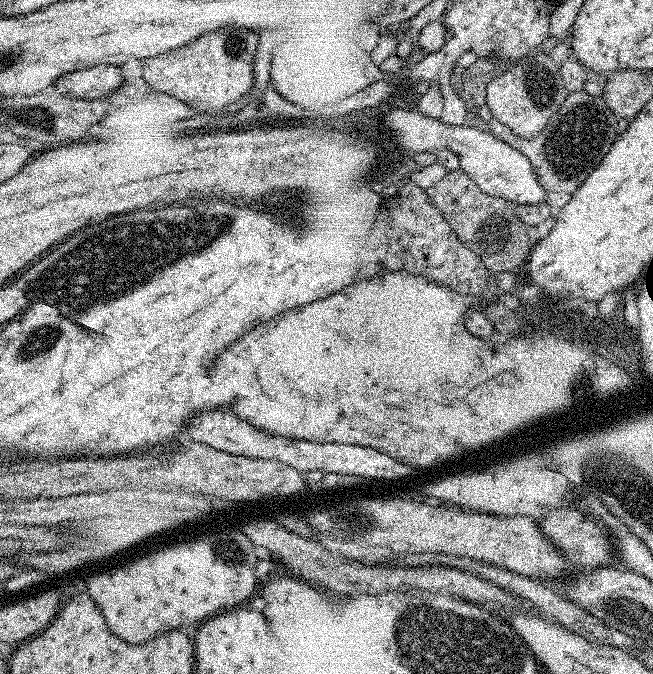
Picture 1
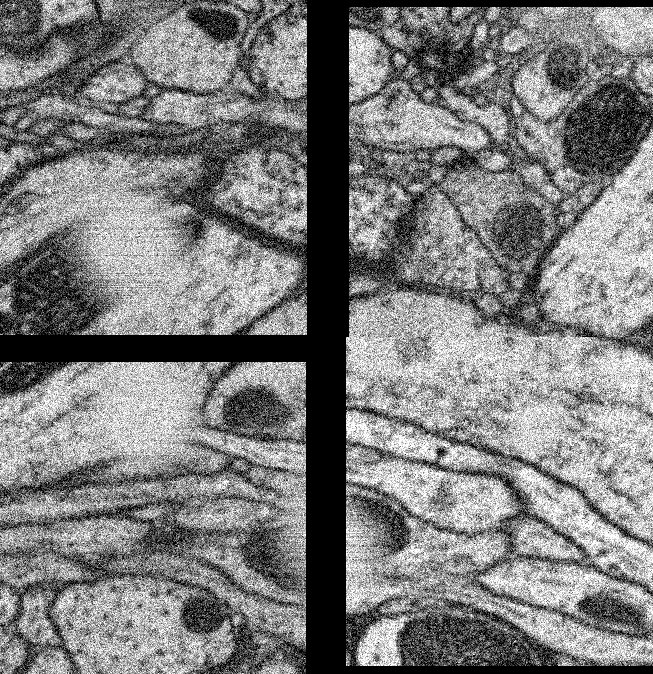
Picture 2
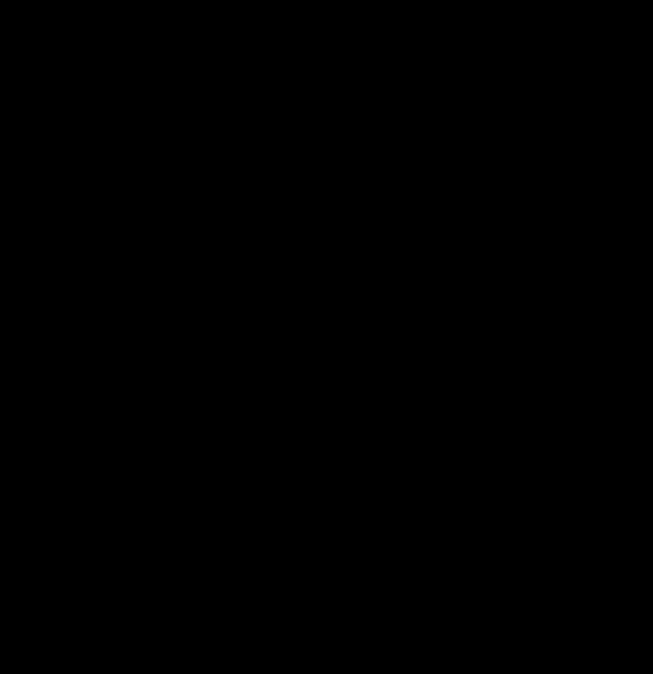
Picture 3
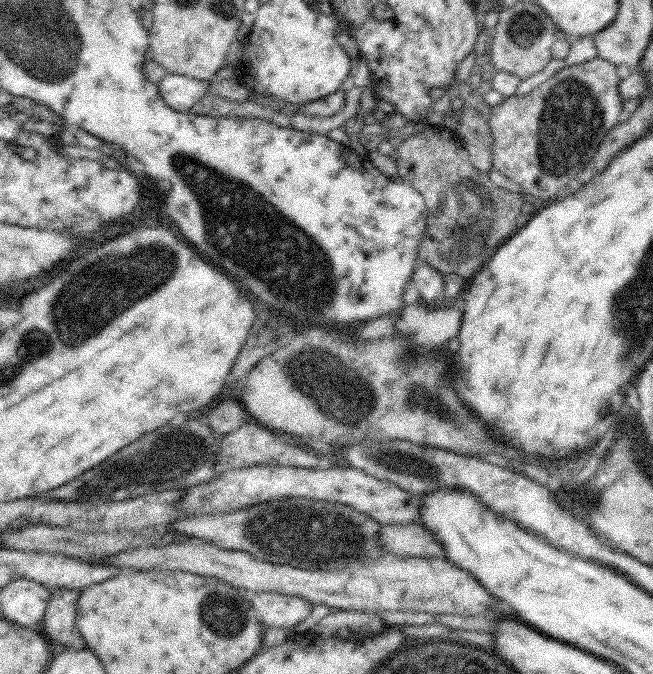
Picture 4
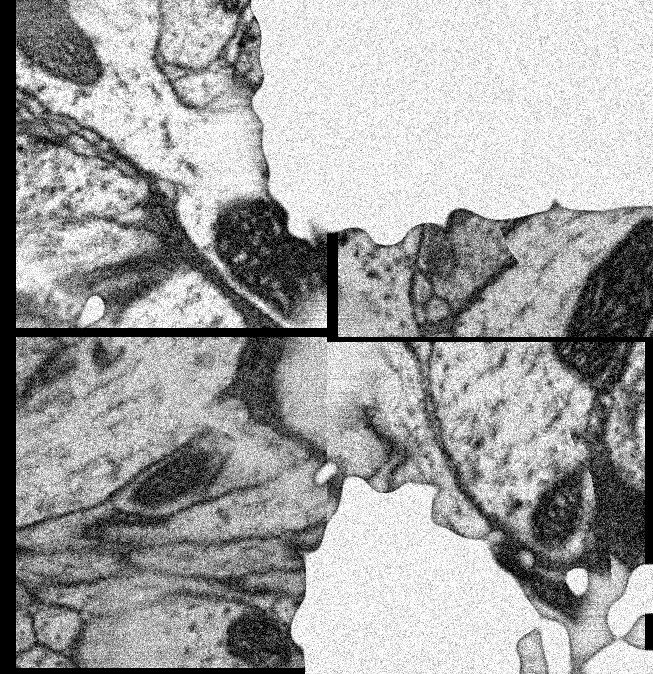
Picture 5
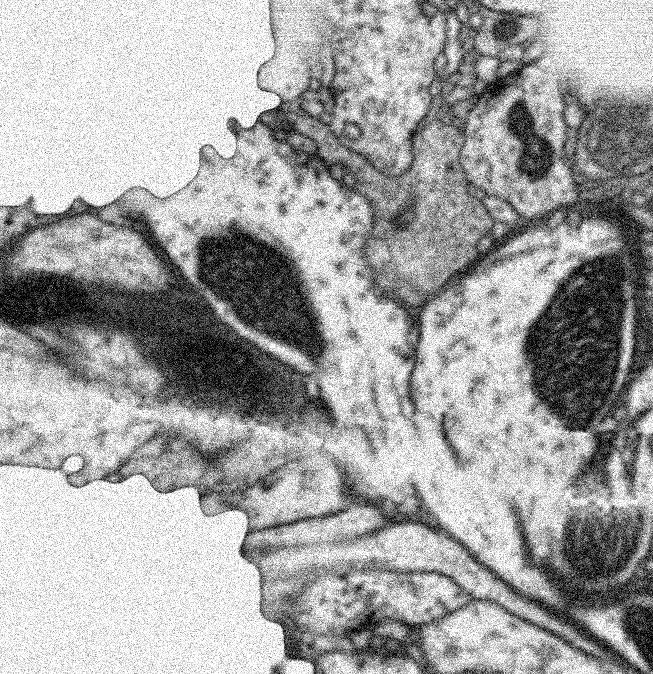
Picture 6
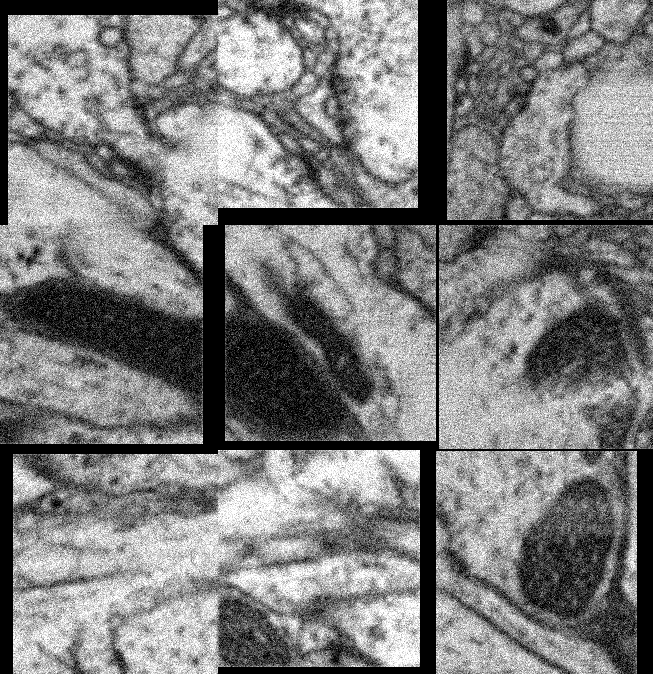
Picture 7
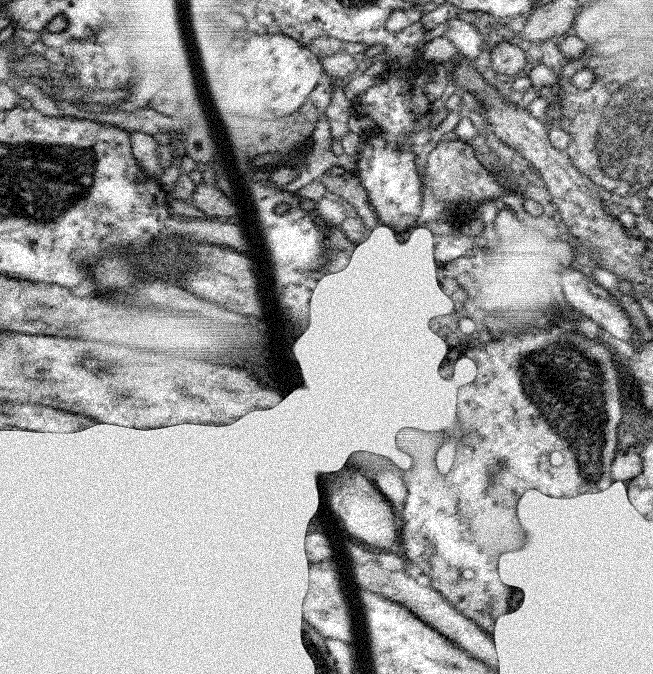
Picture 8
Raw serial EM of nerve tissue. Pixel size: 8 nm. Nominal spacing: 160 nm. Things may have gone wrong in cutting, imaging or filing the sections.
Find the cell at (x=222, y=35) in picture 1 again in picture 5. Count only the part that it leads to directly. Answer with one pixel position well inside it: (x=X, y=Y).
(x=203, y=1)

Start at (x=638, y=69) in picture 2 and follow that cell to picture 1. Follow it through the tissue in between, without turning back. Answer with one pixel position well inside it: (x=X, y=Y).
(x=624, y=92)

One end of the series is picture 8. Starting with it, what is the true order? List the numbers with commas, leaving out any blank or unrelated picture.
8, 7, 6, 5, 4, 2, 1

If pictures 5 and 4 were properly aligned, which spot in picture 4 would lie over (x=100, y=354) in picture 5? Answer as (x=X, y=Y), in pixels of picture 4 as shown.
(x=66, y=342)

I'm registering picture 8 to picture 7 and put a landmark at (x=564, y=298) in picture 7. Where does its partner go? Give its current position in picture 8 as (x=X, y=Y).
(x=559, y=299)

